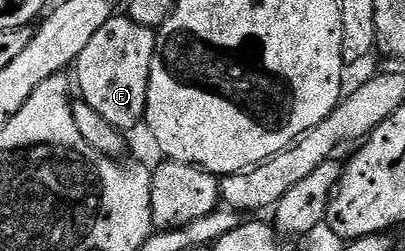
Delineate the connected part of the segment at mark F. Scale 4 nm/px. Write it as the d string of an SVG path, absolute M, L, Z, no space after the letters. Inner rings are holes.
M117 16L106 20L106 24L98 28L90 44L86 44L86 48L82 48L76 58L74 86L80 89L79 97L90 104L90 108L94 108L94 112L98 112L98 116L102 116L102 120L106 120L106 124L115 130L129 132L144 122L156 35L155 30L134 24L134 20L126 16Z

